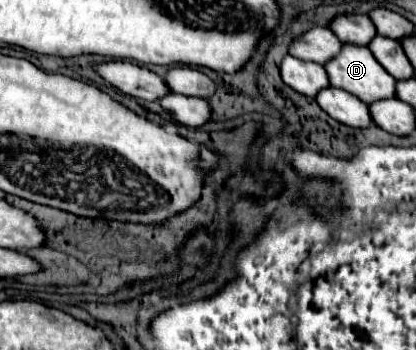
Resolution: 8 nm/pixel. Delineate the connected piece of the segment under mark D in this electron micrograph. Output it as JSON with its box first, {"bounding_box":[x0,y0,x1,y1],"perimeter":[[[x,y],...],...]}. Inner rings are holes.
{"bounding_box":[323,43,395,103],"perimeter":[[[343,43],[341,51],[333,59],[329,59],[323,67],[325,67],[325,71],[329,75],[329,83],[333,87],[353,93],[363,103],[395,97],[395,79],[389,73],[385,73],[385,69],[381,69],[381,65],[377,65],[377,59],[373,57],[373,53],[363,45]]]}

